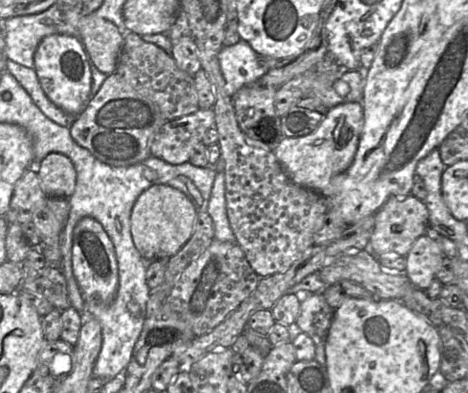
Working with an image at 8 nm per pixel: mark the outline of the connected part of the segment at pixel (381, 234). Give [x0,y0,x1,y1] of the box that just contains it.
[366,194,429,256]

